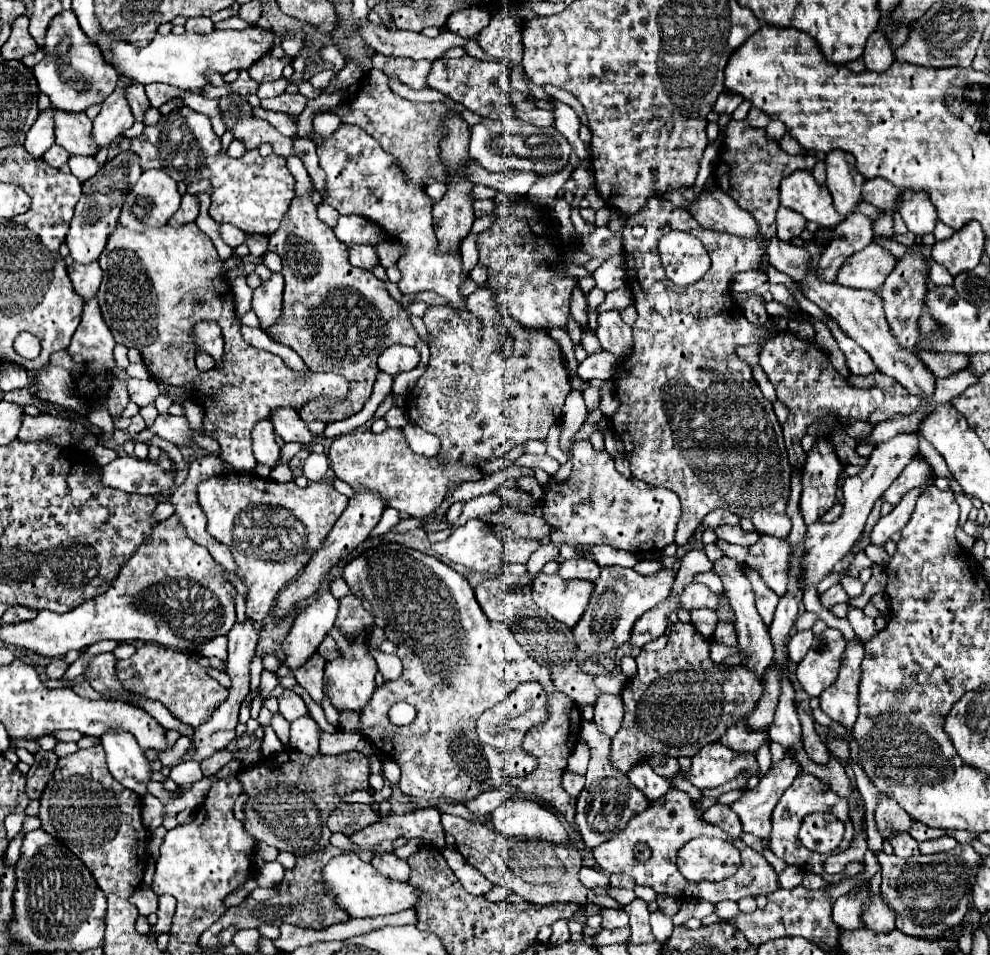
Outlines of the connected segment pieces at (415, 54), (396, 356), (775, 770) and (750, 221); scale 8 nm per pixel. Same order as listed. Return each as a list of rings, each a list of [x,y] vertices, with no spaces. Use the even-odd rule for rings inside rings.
[[[368,22],[362,26],[360,36],[368,46],[384,56],[408,56],[414,60],[426,58],[430,62],[438,60],[448,48],[464,46],[466,38],[452,34],[450,30],[442,30],[438,38],[426,38],[422,34],[412,34],[404,30],[388,30],[382,24]]]
[[[394,344],[388,350],[384,350],[378,358],[378,368],[390,376],[400,374],[400,372],[408,372],[412,368],[416,368],[420,362],[420,354],[416,348],[410,346],[400,346]]]
[[[786,750],[786,754],[784,754],[782,760],[772,762],[772,768],[766,772],[766,776],[760,778],[758,786],[752,788],[752,790],[748,790],[738,802],[732,804],[732,810],[738,814],[744,832],[754,834],[754,836],[758,836],[760,840],[770,840],[770,830],[772,830],[772,820],[770,820],[770,818],[772,818],[772,810],[774,810],[774,806],[778,804],[780,796],[786,792],[786,788],[794,782],[794,778],[796,778],[800,772],[802,772],[802,768],[800,768],[798,762],[792,758],[790,750]]]
[[[720,188],[702,190],[698,202],[688,206],[688,212],[708,230],[728,232],[740,238],[754,238],[760,234],[758,222],[742,210],[734,198],[724,194]]]

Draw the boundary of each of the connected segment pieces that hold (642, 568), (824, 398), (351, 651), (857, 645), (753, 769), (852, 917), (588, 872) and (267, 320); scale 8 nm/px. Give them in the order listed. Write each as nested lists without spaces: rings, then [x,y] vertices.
[[[641,559],[635,565],[634,570],[642,575],[650,575],[658,572],[663,567],[662,559]]]
[[[780,332],[778,336],[774,336],[768,342],[768,346],[764,346],[764,350],[760,354],[760,364],[776,388],[778,400],[782,400],[790,410],[788,420],[782,424],[782,432],[784,432],[784,440],[786,440],[790,466],[798,472],[802,472],[802,464],[806,460],[806,452],[804,452],[800,440],[804,438],[810,424],[814,424],[816,420],[822,420],[826,416],[866,422],[870,418],[870,414],[884,402],[882,390],[852,388],[834,370],[834,366],[830,364],[828,356],[822,350],[814,350],[812,342],[808,342],[808,340],[802,342],[800,338],[792,336],[790,332]]]
[[[350,594],[346,598],[340,600],[340,610],[338,610],[338,618],[334,628],[330,630],[330,636],[336,640],[338,644],[338,652],[340,656],[334,662],[326,664],[326,678],[328,678],[328,696],[334,704],[336,710],[356,710],[360,712],[368,700],[372,698],[374,692],[374,674],[376,674],[376,662],[374,658],[368,654],[368,630],[374,626],[374,618],[370,612],[366,612],[362,608],[362,602]]]
[[[848,642],[842,668],[836,682],[826,688],[820,696],[820,708],[840,726],[852,730],[858,718],[858,682],[860,682],[860,662],[864,658],[862,642]]]
[[[714,742],[698,750],[698,754],[692,758],[692,766],[686,778],[696,788],[706,790],[706,788],[718,788],[730,782],[740,772],[746,772],[748,776],[758,774],[756,756],[736,754],[734,750],[728,750],[728,746]]]
[[[858,888],[853,890],[851,894],[840,896],[834,904],[834,910],[832,910],[834,922],[842,930],[860,930],[862,928],[860,914],[864,910],[866,898],[868,898],[867,888]]]
[[[582,868],[580,870],[580,882],[586,886],[586,888],[596,888],[596,886],[610,886],[610,880],[604,872],[600,870],[594,870],[594,868]]]
[[[274,274],[268,282],[262,282],[262,286],[258,286],[254,290],[252,310],[256,312],[256,316],[260,320],[260,328],[266,330],[266,332],[280,318],[280,312],[282,312],[282,290],[284,290],[282,274]]]

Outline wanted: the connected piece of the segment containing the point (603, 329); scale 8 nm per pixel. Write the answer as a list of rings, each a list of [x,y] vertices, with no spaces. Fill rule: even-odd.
[[[616,310],[602,312],[598,316],[596,338],[600,340],[602,348],[606,352],[614,354],[618,360],[628,358],[630,350],[634,346],[634,342],[632,342],[632,328],[622,322],[620,312],[616,312]]]

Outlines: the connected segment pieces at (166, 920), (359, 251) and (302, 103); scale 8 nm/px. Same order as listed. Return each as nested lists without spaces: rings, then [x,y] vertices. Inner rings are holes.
[[[164,894],[164,896],[160,896],[160,906],[158,906],[158,922],[156,922],[156,926],[150,930],[150,938],[158,938],[160,934],[166,934],[168,932],[168,926],[170,926],[170,922],[172,922],[172,916],[174,916],[174,910],[176,910],[176,900],[172,898],[172,896],[168,896],[168,894]]]
[[[350,246],[350,264],[372,270],[378,264],[378,254],[372,246]]]
[[[282,94],[278,98],[266,98],[262,102],[262,108],[290,114],[294,120],[298,120],[298,116],[304,112],[306,104],[308,104],[308,98],[302,94]]]

